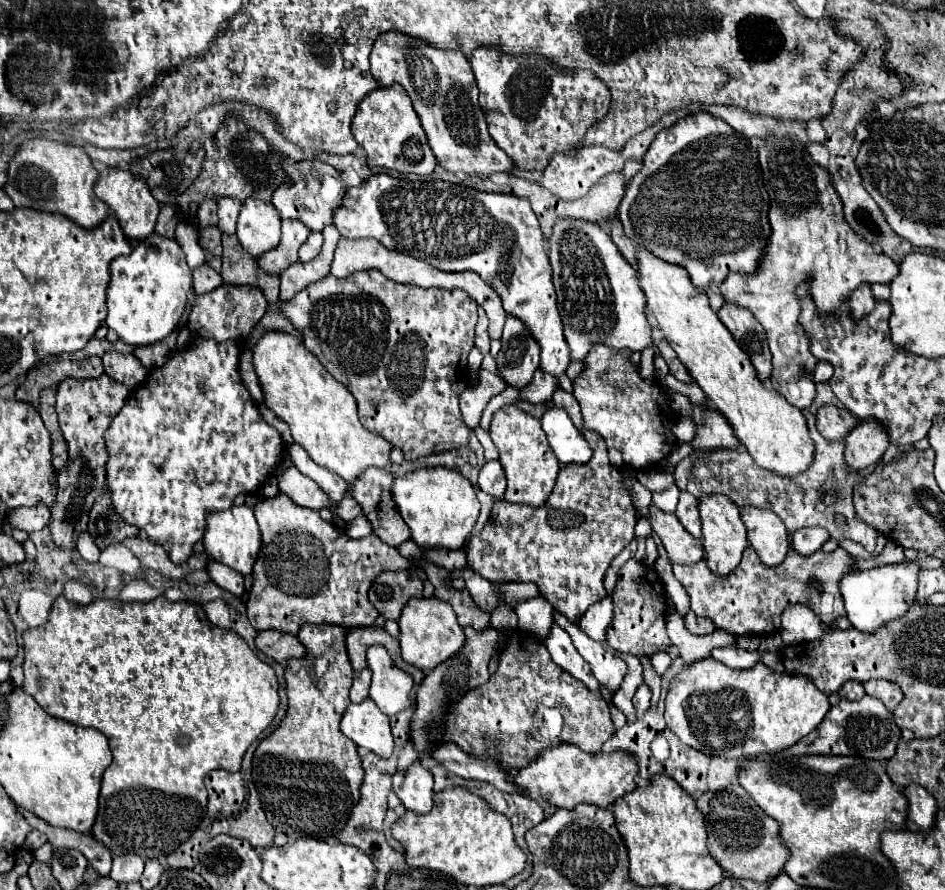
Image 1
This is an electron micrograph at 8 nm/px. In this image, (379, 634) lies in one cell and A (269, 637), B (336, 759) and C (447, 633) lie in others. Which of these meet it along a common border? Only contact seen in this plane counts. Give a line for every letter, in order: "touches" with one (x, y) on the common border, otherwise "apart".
A: apart
B: touches (347, 651)
C: touches (404, 660)

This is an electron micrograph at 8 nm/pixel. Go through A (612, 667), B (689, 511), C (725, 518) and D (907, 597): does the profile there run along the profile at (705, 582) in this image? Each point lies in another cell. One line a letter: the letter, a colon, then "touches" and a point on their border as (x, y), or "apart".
A: apart
B: apart
C: touches (727, 573)
D: touches (841, 593)

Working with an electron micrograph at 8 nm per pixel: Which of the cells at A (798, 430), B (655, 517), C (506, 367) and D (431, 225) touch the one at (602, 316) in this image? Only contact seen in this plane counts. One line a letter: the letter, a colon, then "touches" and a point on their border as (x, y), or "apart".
A: touches (640, 287)
B: apart
C: apart
D: touches (557, 301)

